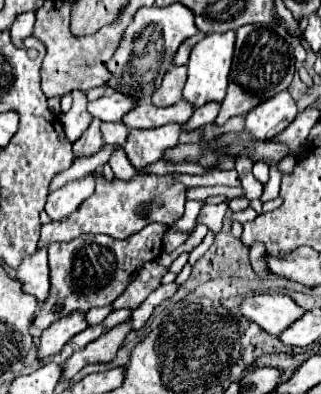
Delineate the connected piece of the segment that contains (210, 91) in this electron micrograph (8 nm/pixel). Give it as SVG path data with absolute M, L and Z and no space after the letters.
M229 30L225 34L209 34L193 46L187 62L187 82L183 88L183 100L187 100L193 108L199 108L207 102L223 100L229 82L229 72L231 72L233 44L235 44L235 32Z

